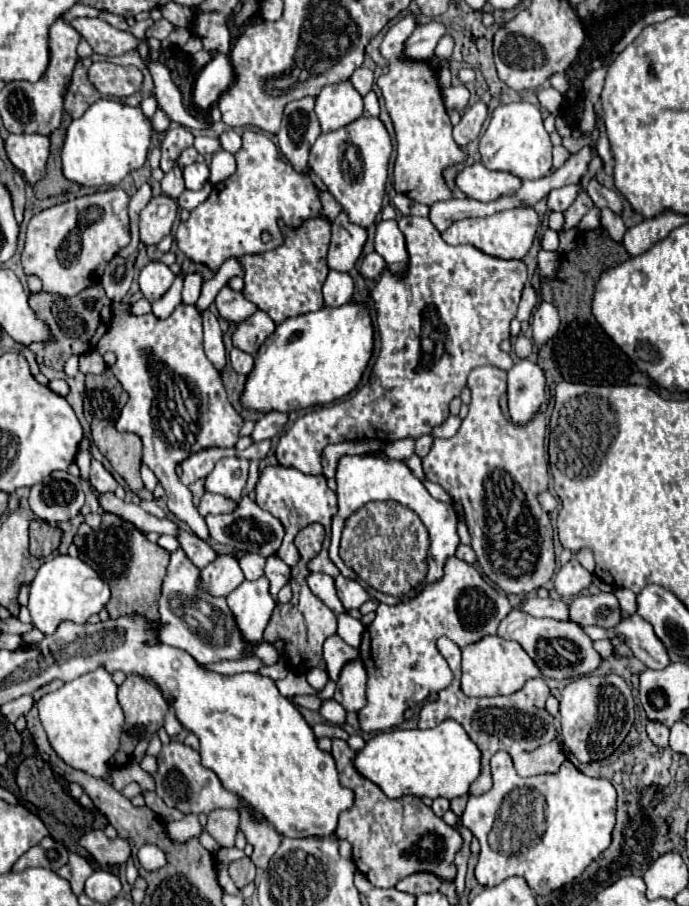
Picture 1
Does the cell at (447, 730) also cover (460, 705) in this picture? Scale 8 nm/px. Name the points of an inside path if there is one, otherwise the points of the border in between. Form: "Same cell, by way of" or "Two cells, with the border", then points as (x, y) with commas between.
Two cells, with the border (418, 728), (423, 730), (434, 728), (442, 723), (442, 721), (447, 721), (448, 719), (457, 721), (464, 727), (470, 739), (476, 743), (481, 752)

